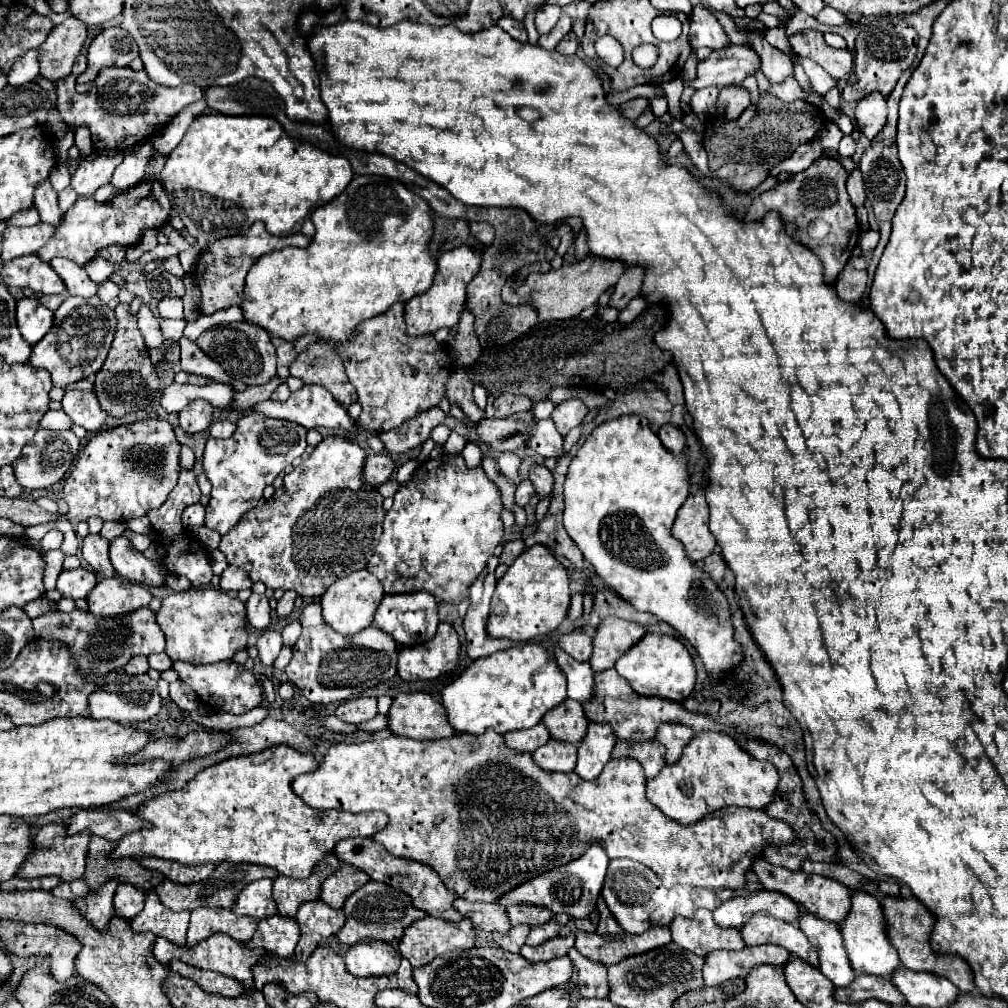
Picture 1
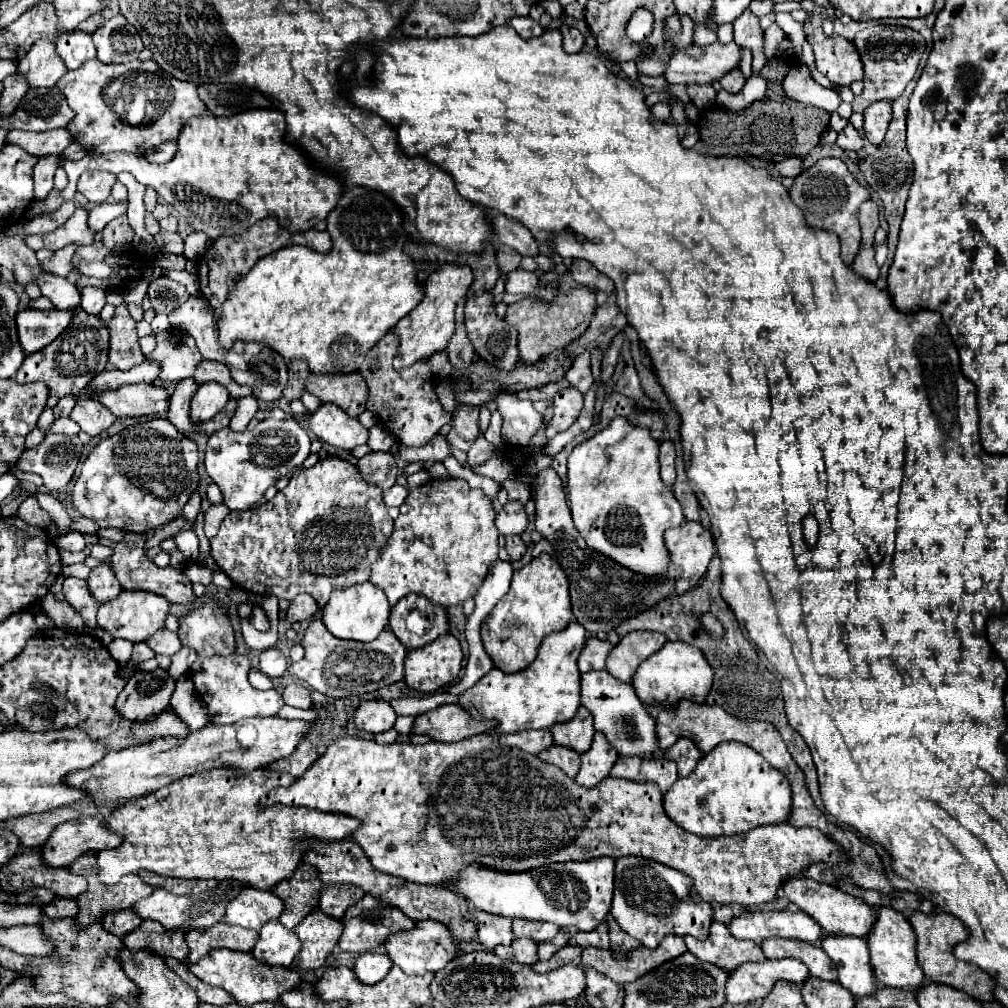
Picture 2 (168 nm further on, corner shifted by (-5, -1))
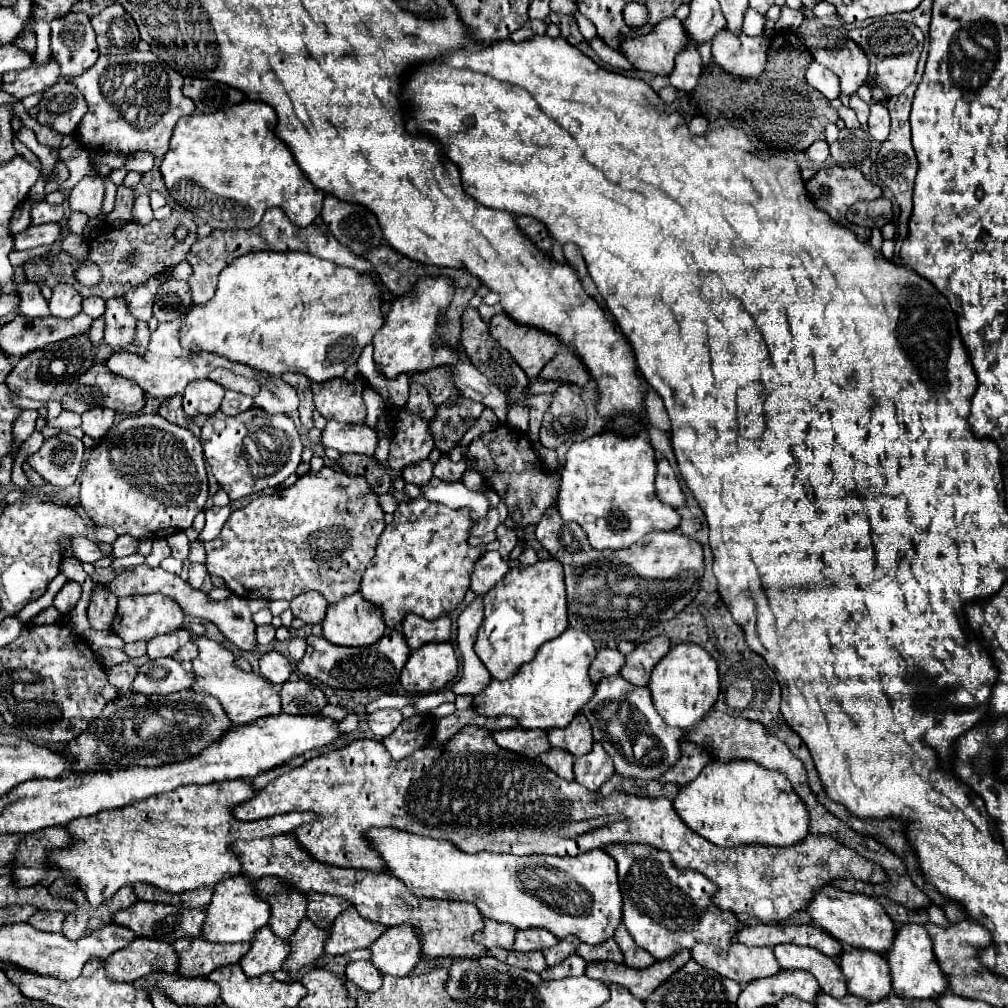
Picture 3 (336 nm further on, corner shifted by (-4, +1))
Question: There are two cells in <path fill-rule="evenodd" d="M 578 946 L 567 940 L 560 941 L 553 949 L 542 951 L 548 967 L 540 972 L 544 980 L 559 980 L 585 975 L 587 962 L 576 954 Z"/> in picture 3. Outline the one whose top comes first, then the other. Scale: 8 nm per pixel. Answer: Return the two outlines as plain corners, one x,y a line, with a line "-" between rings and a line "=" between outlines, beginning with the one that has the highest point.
564,940
558,942
553,949
545,949
545,951
542,951
542,953
546,960
546,964
548,964
548,967
552,967
556,966
560,962
566,961
568,956
576,953
577,948
577,944
=
576,953
566,958
566,961
560,962
556,966
547,967
540,972
544,980
559,980
568,977
585,975
587,962

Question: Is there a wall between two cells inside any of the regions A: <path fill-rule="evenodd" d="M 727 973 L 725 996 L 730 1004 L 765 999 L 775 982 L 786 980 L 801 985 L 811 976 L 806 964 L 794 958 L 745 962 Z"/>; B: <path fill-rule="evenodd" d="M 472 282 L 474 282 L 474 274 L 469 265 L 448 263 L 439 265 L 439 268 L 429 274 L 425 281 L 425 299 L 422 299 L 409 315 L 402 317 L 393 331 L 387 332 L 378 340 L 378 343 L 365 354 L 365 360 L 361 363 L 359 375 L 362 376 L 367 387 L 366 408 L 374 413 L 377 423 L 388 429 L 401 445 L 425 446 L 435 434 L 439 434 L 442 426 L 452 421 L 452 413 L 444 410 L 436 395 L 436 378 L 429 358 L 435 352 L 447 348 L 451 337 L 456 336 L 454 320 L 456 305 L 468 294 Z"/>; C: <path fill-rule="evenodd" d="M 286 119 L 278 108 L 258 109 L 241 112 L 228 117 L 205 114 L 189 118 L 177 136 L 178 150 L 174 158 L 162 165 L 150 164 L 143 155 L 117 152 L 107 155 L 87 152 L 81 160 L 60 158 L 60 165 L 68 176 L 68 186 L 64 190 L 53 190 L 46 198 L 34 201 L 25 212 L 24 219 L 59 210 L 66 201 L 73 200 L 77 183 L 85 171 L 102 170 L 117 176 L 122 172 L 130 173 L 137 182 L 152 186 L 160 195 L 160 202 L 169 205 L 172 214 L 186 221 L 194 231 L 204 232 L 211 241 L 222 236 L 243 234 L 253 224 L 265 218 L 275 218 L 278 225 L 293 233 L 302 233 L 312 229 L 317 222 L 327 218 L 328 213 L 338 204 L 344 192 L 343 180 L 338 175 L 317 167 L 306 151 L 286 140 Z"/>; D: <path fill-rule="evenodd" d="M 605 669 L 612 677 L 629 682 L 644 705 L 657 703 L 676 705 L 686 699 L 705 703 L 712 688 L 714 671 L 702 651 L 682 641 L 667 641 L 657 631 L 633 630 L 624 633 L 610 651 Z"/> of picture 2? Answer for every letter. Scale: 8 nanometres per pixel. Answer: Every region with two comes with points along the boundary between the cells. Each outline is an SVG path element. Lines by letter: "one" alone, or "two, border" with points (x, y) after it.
A: one
B: two, border (393, 330), (400, 339), (392, 361), (396, 368), (409, 366), (421, 357), (428, 359)
C: one
D: two, border (667, 642), (637, 664), (630, 677), (631, 682)

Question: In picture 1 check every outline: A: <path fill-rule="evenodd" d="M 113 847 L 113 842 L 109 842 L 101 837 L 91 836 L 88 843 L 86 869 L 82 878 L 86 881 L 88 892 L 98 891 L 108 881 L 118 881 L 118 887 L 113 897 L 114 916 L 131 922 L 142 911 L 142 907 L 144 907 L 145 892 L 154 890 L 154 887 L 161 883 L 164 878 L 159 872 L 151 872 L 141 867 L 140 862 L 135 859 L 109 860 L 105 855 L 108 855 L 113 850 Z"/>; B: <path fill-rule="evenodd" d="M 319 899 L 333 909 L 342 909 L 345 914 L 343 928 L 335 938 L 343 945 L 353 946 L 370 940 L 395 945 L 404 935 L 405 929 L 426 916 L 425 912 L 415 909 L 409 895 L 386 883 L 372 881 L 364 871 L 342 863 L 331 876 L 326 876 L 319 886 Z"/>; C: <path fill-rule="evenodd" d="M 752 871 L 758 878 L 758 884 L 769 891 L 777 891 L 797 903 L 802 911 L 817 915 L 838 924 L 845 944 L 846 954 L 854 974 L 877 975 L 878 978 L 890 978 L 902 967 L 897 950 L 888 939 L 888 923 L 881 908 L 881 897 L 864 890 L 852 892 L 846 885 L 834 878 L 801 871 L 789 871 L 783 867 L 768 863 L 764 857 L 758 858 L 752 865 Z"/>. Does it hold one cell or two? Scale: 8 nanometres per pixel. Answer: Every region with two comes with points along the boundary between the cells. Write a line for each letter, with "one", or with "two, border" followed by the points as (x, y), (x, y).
A: two, border (118, 884), (120, 882), (128, 882), (144, 892)
B: two, border (369, 879), (344, 901), (342, 908)
C: two, border (852, 892), (849, 910), (838, 924)

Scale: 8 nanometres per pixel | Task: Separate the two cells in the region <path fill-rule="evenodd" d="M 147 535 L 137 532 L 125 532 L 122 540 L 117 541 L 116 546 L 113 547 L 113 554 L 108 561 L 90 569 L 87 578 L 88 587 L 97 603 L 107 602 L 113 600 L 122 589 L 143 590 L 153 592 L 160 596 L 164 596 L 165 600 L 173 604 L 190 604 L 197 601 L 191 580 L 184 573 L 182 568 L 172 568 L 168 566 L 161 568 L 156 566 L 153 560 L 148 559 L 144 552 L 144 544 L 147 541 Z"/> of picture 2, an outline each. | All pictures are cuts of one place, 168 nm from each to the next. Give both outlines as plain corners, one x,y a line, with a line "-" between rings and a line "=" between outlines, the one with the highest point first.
125,532
122,540
117,541
113,547
113,554
109,560
112,571
118,579
118,583
123,589
143,590
153,592
160,596
164,596
165,600
173,604
190,604
197,601
191,580
184,573
182,568
172,568
168,566
161,568
156,566
153,560
148,559
144,552
144,544
147,541
147,535
137,532
=
102,561
100,566
90,569
87,582
97,603
113,600
123,589
108,561

